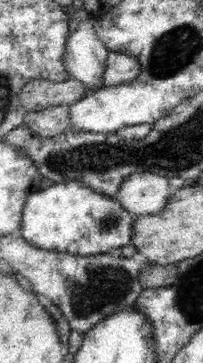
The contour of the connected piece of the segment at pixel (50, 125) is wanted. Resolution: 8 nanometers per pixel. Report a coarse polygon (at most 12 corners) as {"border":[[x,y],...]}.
{"border":[[70,106],[26,112],[22,126],[49,138],[69,129]]}

